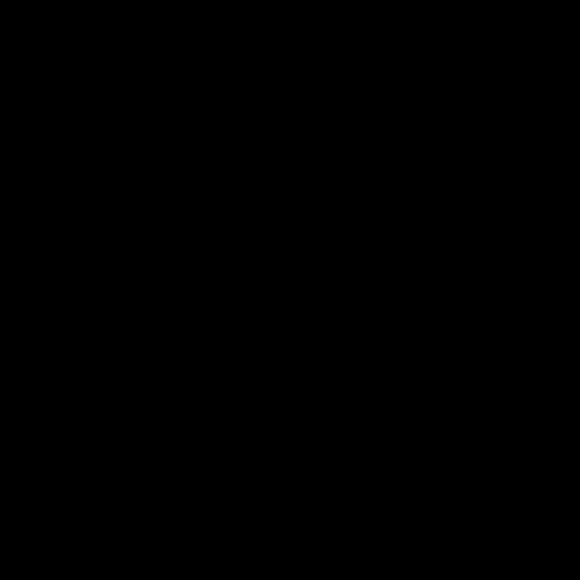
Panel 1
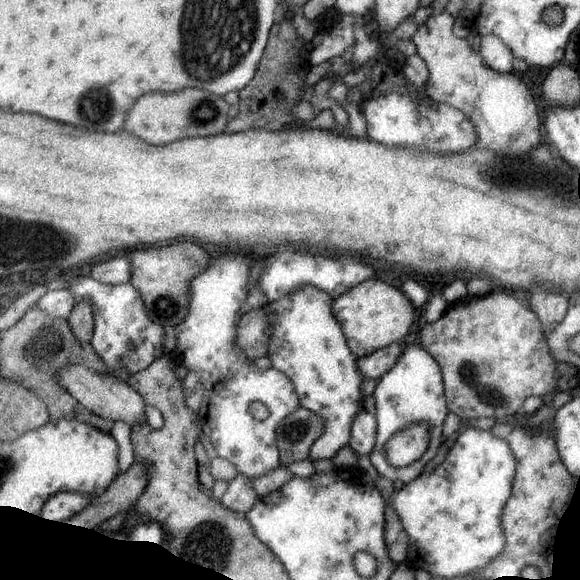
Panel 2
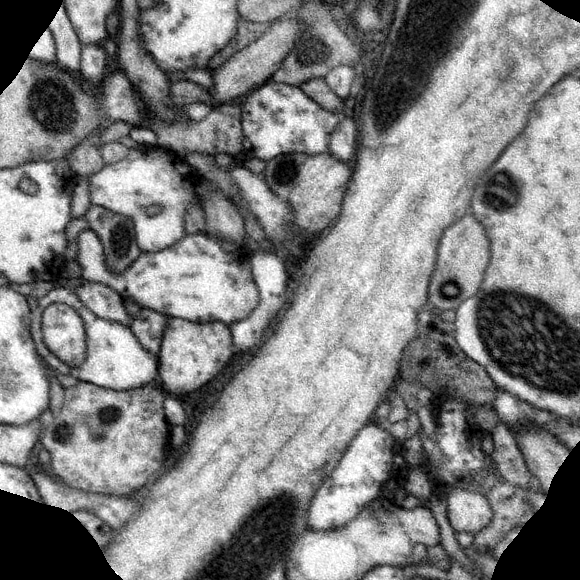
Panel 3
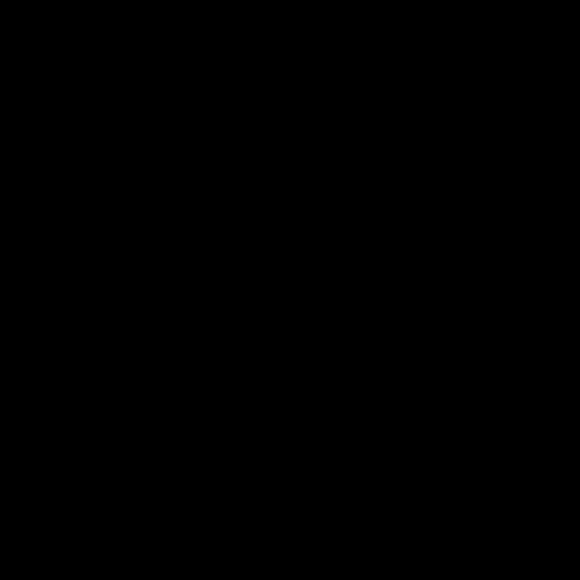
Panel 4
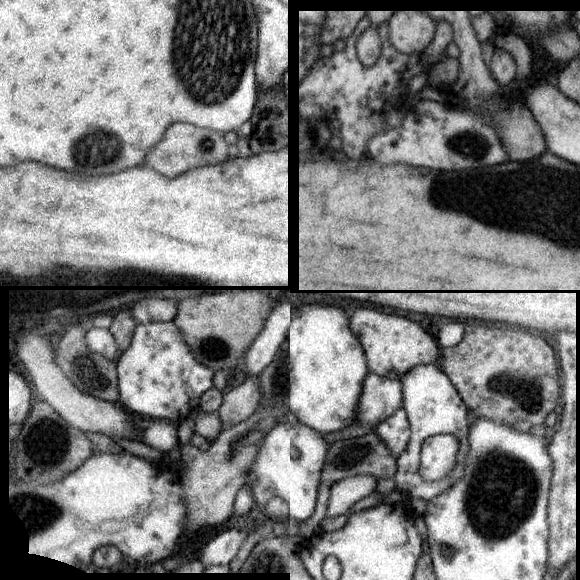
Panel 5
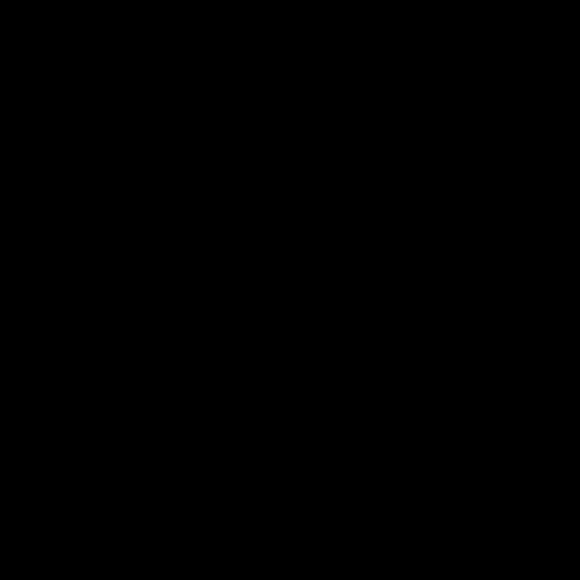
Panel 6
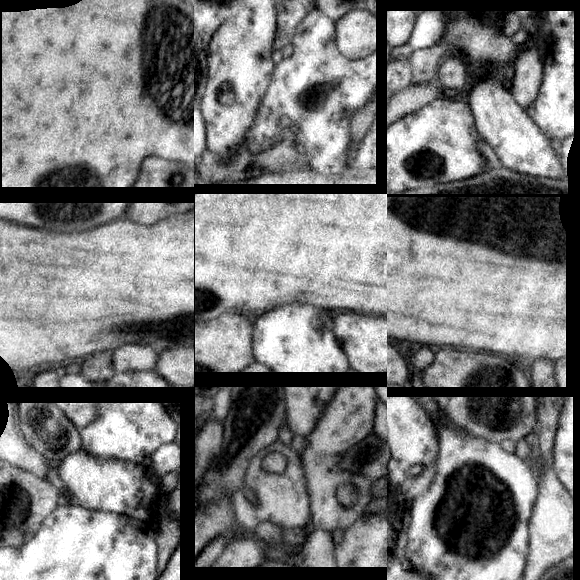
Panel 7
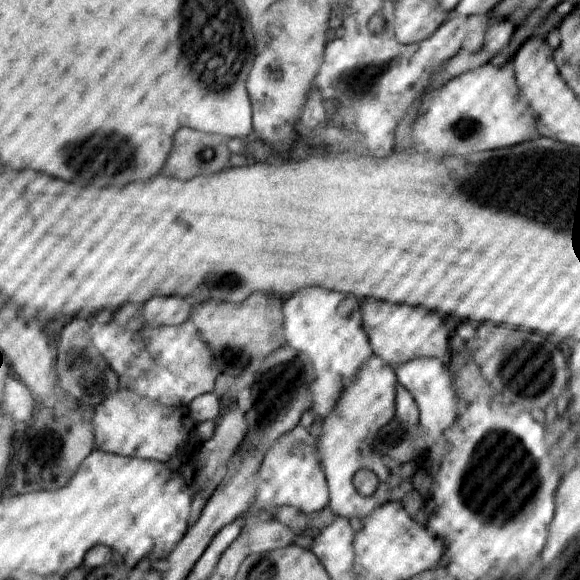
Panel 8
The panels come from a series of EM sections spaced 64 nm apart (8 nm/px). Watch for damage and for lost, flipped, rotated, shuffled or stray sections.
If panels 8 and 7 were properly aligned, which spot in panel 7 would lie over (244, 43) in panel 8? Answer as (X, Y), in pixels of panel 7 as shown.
(195, 65)

